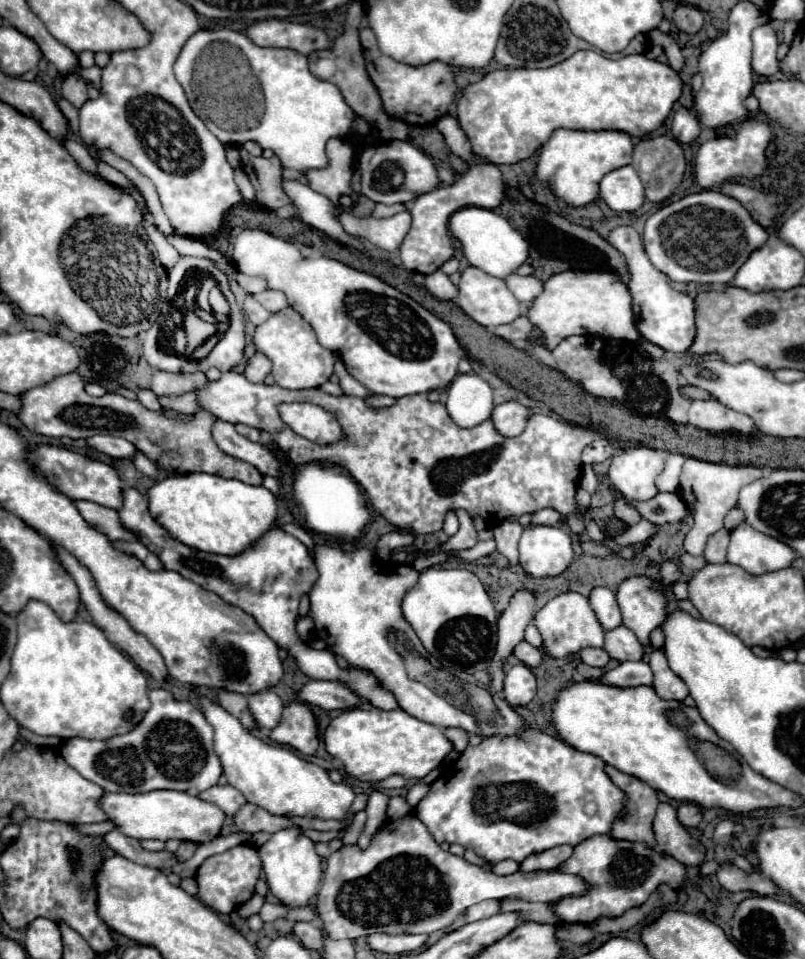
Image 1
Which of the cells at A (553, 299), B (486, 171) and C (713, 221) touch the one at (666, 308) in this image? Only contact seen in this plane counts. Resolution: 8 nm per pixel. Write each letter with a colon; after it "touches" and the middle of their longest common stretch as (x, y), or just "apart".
A: touches (632, 311)
B: apart
C: touches (652, 263)

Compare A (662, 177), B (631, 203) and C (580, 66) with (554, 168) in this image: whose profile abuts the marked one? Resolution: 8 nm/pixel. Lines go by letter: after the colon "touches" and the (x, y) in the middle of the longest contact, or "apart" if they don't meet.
A: touches (632, 153)
B: touches (607, 173)
C: touches (586, 130)

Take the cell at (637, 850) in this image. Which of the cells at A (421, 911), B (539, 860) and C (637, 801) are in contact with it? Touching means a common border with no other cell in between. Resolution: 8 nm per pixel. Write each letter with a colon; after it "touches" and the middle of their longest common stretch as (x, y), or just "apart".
A: touches (571, 895)
B: touches (566, 859)
C: touches (632, 840)

